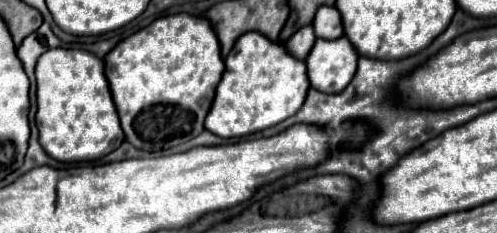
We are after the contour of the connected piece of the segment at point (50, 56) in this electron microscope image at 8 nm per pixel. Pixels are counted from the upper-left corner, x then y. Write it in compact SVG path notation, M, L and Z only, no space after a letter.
M54 49L38 59L38 113L40 143L44 151L64 163L96 161L124 141L118 111L104 75L104 61L82 49Z

